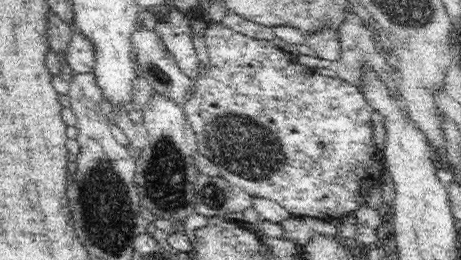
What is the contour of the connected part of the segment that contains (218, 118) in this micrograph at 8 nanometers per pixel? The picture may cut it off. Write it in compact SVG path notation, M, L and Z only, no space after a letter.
M214 23L204 35L209 63L194 77L194 89L190 98L182 107L187 122L191 125L196 138L197 153L206 156L217 165L219 176L228 180L234 187L248 192L251 196L267 197L286 208L290 214L311 217L327 221L342 214L353 213L361 202L365 202L369 191L378 187L387 178L383 166L383 150L377 147L375 140L375 122L371 118L373 105L356 86L339 77L323 76L315 69L299 63L297 55L284 51L273 41L256 39L223 24Z

